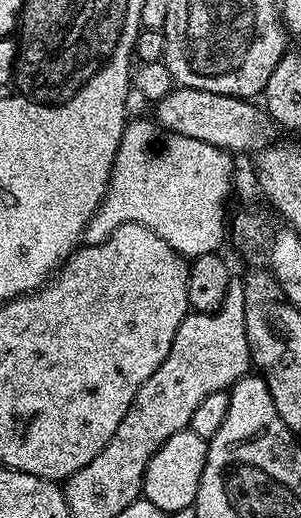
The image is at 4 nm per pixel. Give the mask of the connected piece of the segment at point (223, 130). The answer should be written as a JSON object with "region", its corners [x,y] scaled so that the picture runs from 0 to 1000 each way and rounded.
{"region":[[[581,168],[558,183],[545,183],[508,205],[508,232],[528,249],[585,261],[625,261],[625,268],[664,268],[664,276],[704,276],[724,288],[748,288],[767,297],[817,295],[880,288],[900,278],[914,243],[890,224],[880,208],[844,205],[841,193],[811,187],[761,187],[757,183],[718,183],[704,176],[664,176],[661,172],[611,172]]]}

